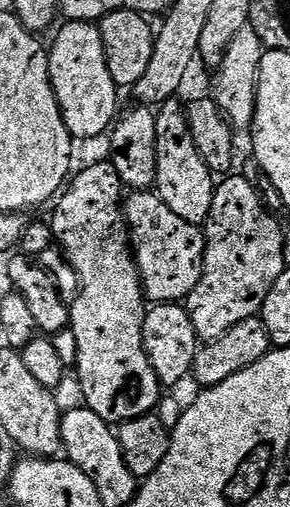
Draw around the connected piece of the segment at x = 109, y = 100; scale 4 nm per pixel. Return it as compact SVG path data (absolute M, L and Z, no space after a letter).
M65 21L63 25L55 31L56 39L52 46L50 42L48 50L48 71L62 120L73 139L96 138L104 133L107 135L118 117L118 87L106 64L106 48L102 44L100 27L90 22Z

